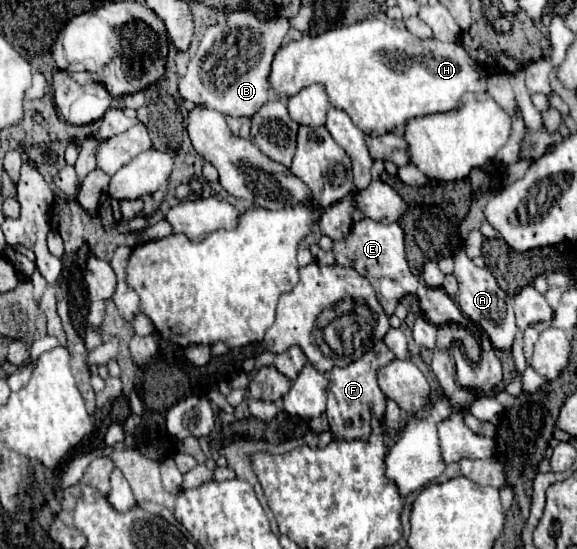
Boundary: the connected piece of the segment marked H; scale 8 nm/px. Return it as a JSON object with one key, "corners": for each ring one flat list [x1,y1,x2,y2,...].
{"corners":[[380,18,334,28,316,38,304,34,298,42,282,44,268,82,280,98,290,98,314,82,324,84,332,106,344,110,368,136,392,132,416,116,448,112,464,92,486,90,486,76,462,46,420,40,404,26,388,26]]}

